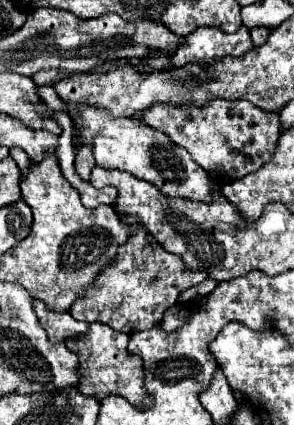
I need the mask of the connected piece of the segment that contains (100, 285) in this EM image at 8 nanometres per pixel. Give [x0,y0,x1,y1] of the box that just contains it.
[70,218,208,334]

